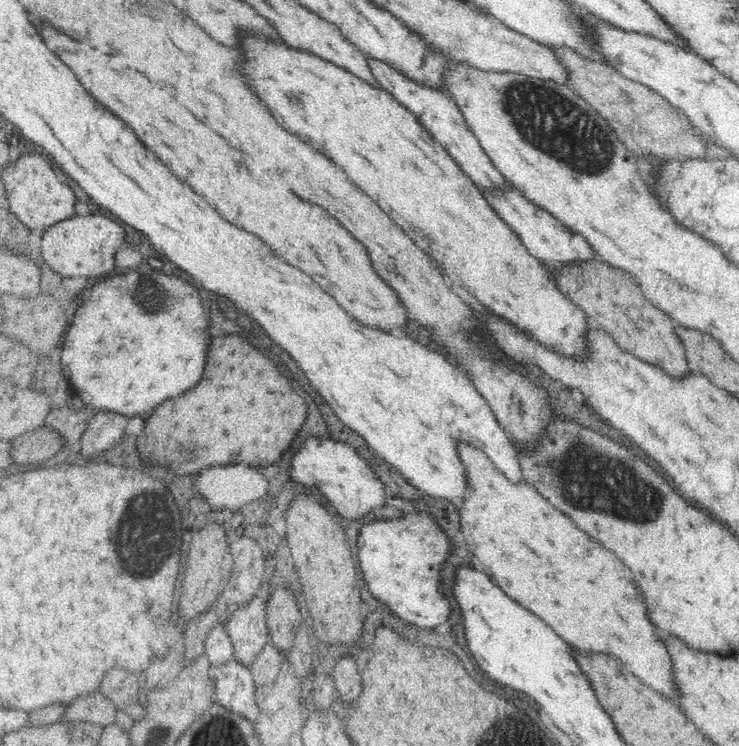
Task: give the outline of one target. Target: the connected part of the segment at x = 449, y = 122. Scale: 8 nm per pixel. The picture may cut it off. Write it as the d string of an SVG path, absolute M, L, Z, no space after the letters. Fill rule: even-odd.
M367 58L370 72L379 82L381 88L388 91L402 106L418 117L420 124L442 145L442 148L458 163L464 174L467 174L480 190L512 187L511 182L508 182L492 164L478 139L468 128L455 100L446 90L418 83L418 81L406 77L394 67L388 66L376 58Z

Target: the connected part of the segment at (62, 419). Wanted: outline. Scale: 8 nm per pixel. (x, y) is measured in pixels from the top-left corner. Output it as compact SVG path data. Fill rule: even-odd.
M86 407L82 412L63 408L63 410L51 411L43 422L46 428L58 433L64 439L67 448L70 443L80 440L94 413L95 411Z

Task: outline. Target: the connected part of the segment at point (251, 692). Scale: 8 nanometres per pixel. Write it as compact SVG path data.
M230 660L228 664L218 666L210 670L210 676L214 684L218 686L218 704L224 706L230 712L236 712L240 716L246 716L250 720L256 720L258 708L256 708L256 687L250 667L238 664L236 660Z

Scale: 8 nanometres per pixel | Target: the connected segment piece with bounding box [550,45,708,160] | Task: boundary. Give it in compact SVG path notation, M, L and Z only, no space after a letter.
M552 45L550 49L566 67L567 84L609 122L617 137L636 159L642 160L648 154L666 160L705 156L708 146L694 133L684 111L672 106L655 90L631 81L609 65L593 62L568 47Z

